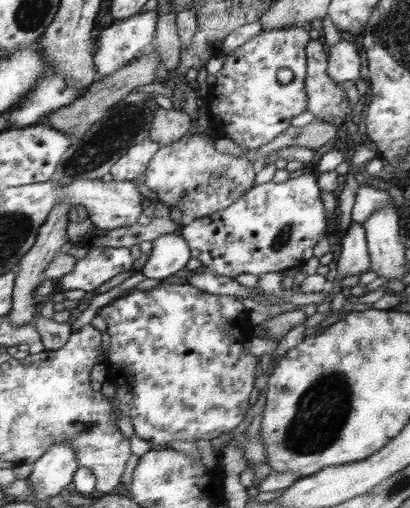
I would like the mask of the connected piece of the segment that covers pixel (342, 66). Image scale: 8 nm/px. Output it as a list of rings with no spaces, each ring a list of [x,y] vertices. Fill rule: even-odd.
[[[342,40],[334,44],[328,53],[331,56],[331,64],[328,64],[327,71],[336,83],[342,84],[346,80],[360,79],[362,60],[360,60],[359,42]]]

